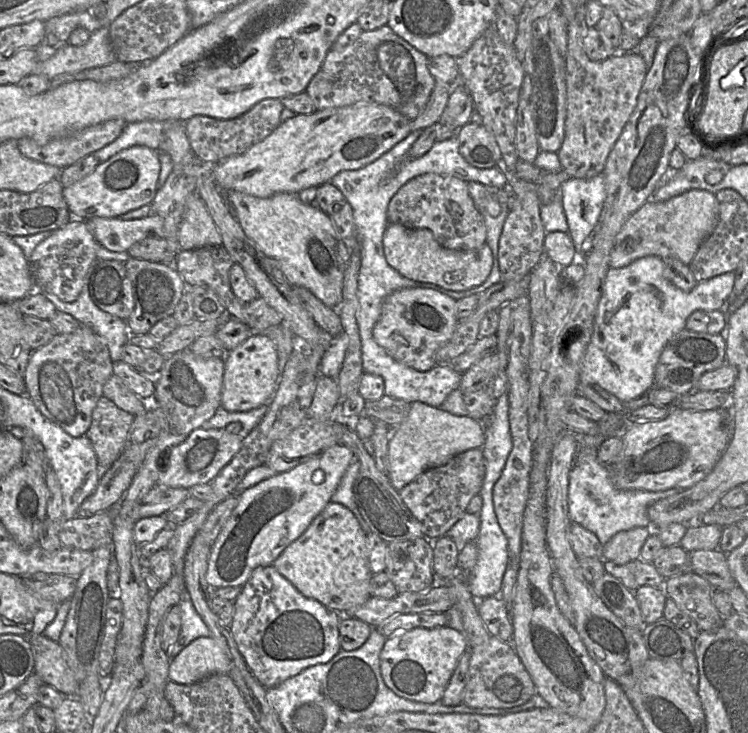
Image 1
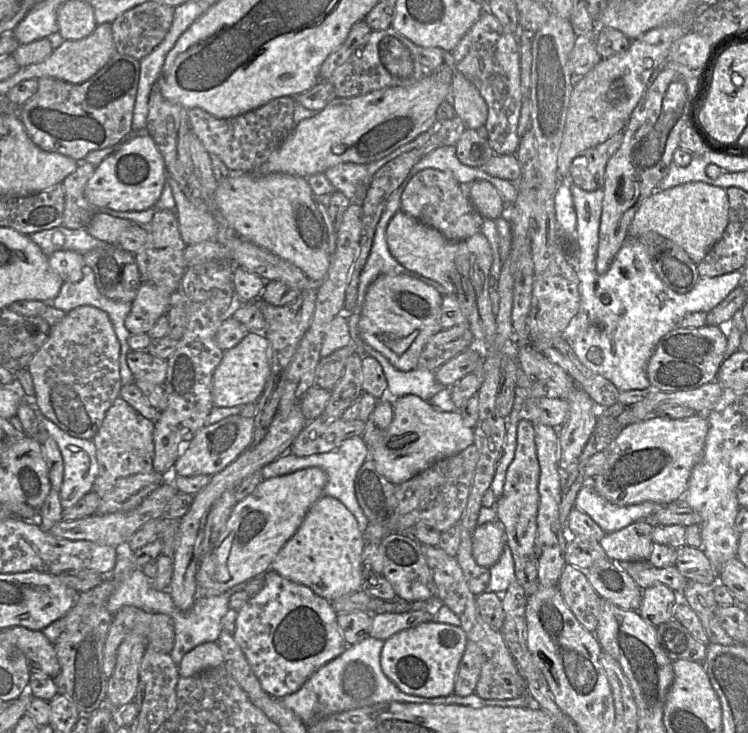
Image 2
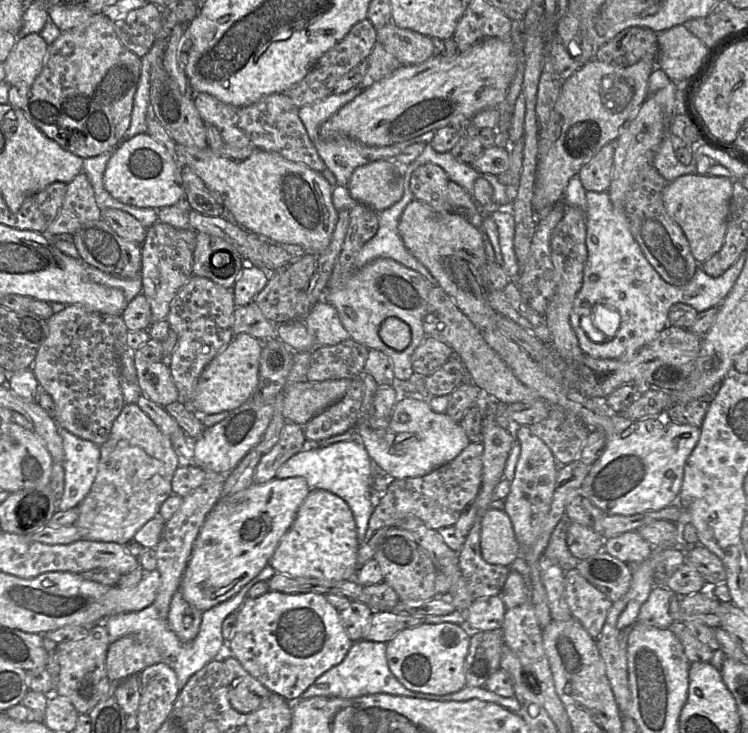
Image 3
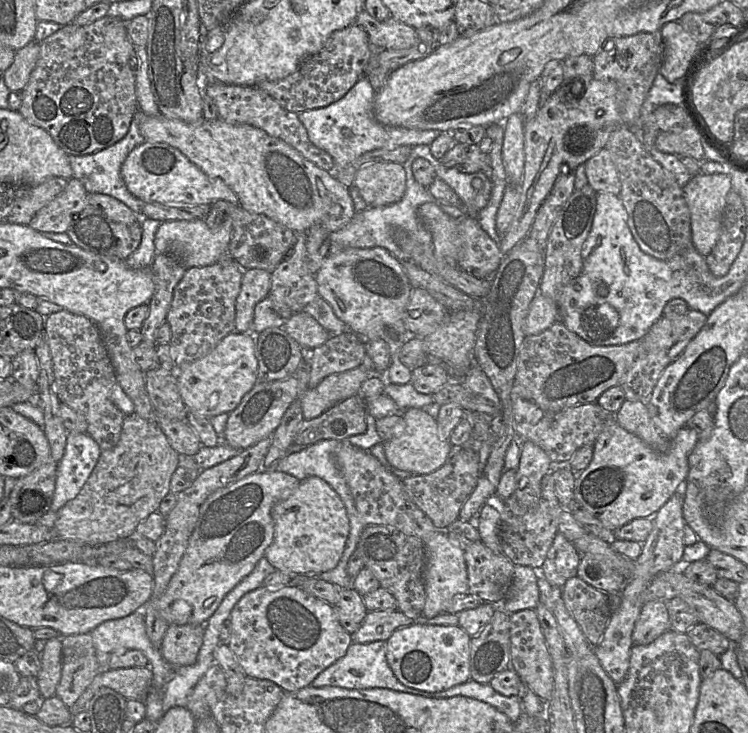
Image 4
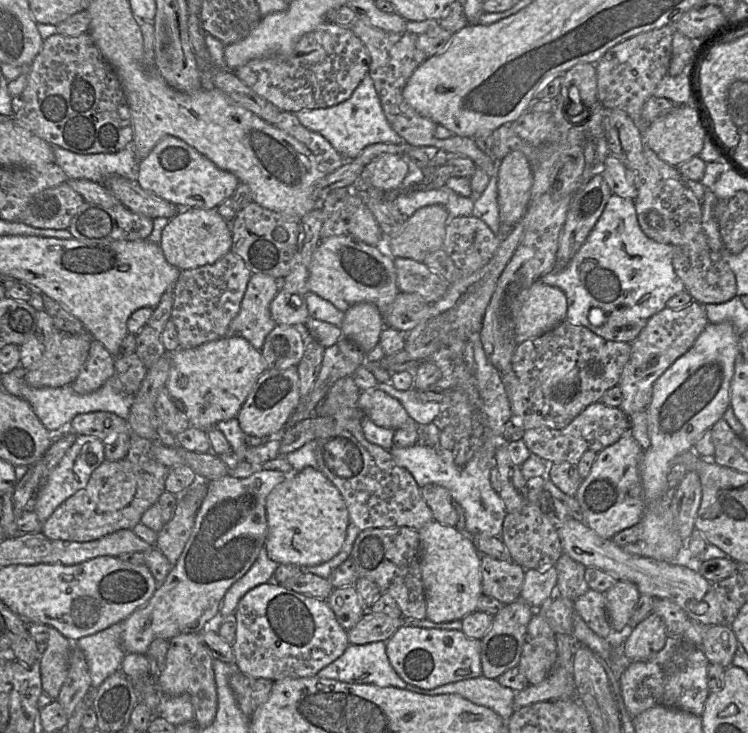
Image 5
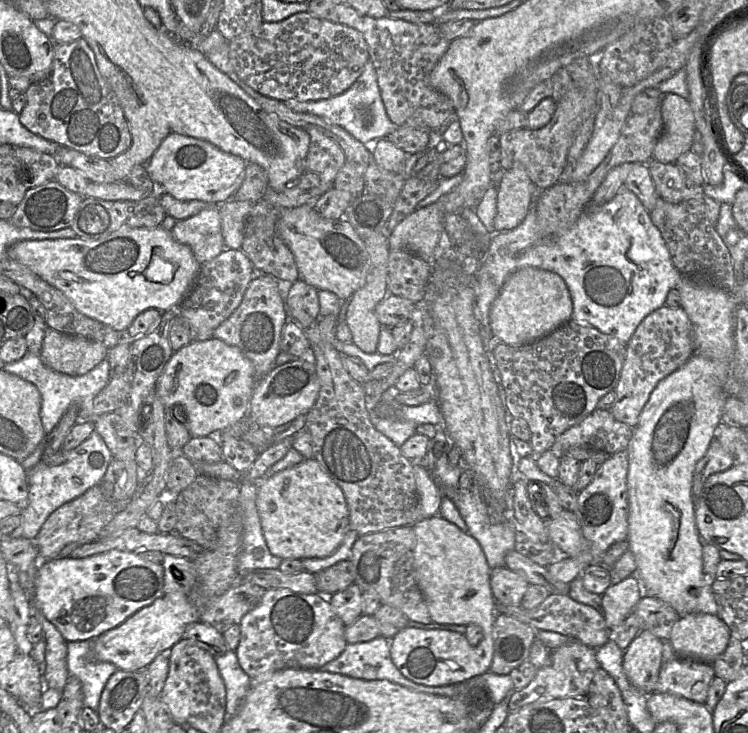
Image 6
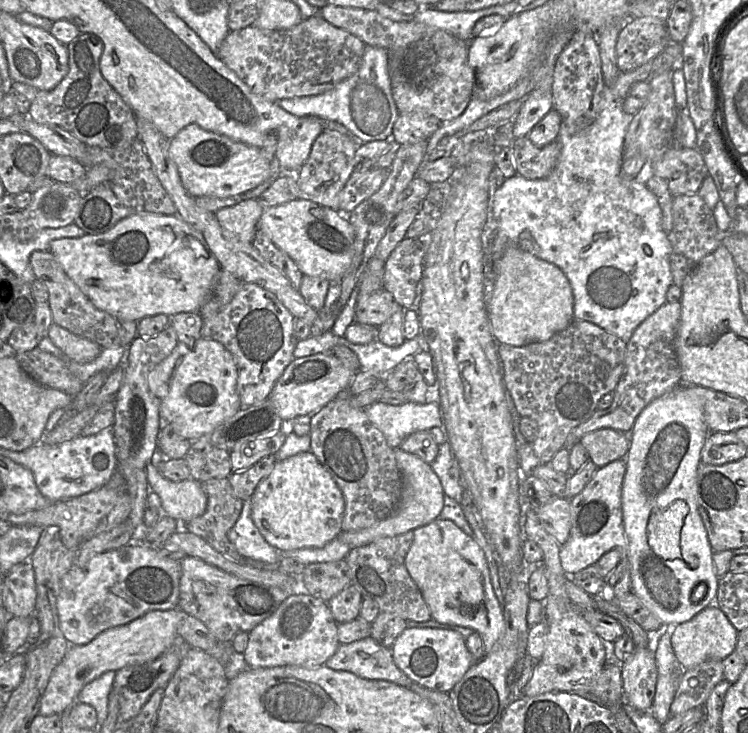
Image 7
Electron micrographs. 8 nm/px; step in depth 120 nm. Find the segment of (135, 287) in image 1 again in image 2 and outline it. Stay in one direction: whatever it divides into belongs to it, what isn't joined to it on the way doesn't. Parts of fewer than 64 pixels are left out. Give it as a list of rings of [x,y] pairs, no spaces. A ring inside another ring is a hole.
[[[142,281],[125,326],[132,335],[147,333],[161,315],[167,315],[169,307],[169,295],[164,295],[154,284]]]

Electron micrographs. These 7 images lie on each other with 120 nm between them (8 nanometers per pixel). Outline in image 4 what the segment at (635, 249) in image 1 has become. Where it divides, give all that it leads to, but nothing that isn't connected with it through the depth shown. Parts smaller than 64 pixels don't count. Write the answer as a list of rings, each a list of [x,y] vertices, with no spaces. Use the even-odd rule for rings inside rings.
[[[697,173],[692,175],[682,189],[690,212],[692,244],[700,255],[706,257],[714,248],[720,235],[726,196],[732,190],[731,178],[725,174]]]

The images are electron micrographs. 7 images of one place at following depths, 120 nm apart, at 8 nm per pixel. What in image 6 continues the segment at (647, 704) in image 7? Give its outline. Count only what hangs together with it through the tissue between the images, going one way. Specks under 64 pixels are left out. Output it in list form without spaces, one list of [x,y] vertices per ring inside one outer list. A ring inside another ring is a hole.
[[[642,628],[623,651],[623,670],[631,685],[653,693],[662,666],[663,641]]]

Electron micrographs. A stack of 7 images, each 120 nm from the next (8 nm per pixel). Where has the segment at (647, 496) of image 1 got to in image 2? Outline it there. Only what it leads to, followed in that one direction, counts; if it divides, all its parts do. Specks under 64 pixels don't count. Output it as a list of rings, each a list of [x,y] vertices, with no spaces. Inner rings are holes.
[[[587,481],[579,490],[574,507],[588,514],[607,534],[618,531],[634,522],[646,520],[663,507],[655,502],[618,506],[600,496]]]

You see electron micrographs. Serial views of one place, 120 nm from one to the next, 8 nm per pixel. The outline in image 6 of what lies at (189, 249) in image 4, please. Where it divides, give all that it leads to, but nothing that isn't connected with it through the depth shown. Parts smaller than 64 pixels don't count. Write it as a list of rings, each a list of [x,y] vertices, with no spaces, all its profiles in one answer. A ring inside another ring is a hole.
[[[219,206],[202,210],[192,217],[178,221],[171,234],[175,241],[191,248],[200,264],[229,250],[222,236]]]

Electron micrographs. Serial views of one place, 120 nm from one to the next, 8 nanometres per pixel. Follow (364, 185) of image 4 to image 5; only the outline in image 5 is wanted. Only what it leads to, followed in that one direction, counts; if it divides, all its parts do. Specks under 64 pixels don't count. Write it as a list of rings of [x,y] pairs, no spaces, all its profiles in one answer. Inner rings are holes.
[[[383,154],[363,169],[363,175],[378,189],[387,193],[399,191],[408,172],[408,164],[402,155]]]

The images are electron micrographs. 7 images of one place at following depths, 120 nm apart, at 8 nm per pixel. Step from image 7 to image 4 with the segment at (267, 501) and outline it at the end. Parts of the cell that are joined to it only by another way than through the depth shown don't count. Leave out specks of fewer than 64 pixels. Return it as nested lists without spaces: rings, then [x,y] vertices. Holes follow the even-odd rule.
[[[308,477],[286,499],[271,511],[274,539],[265,551],[265,558],[276,568],[292,575],[324,573],[339,563],[350,533],[350,522],[340,496],[323,479]]]

